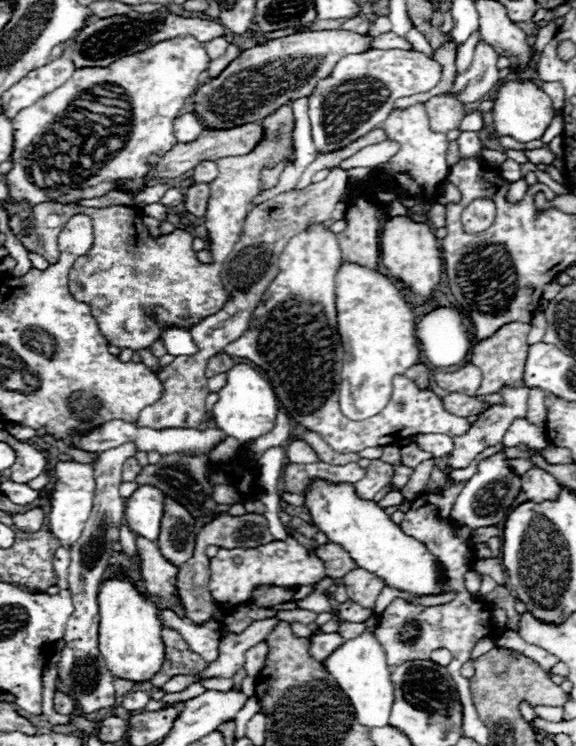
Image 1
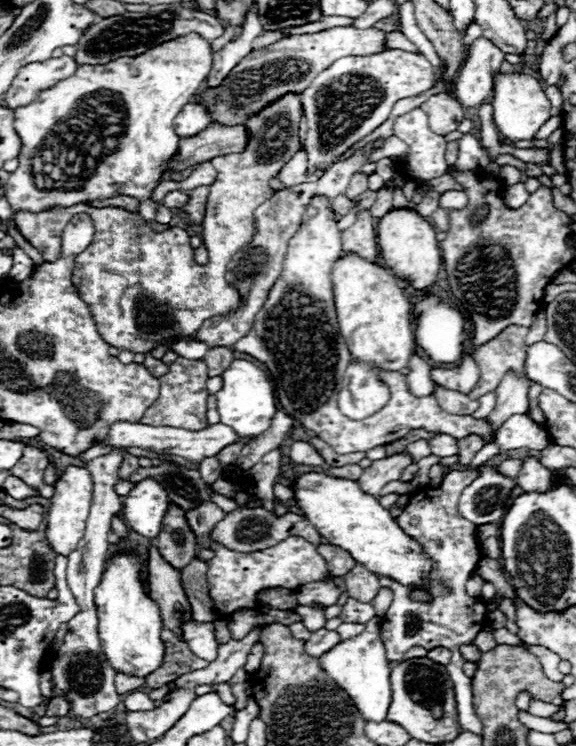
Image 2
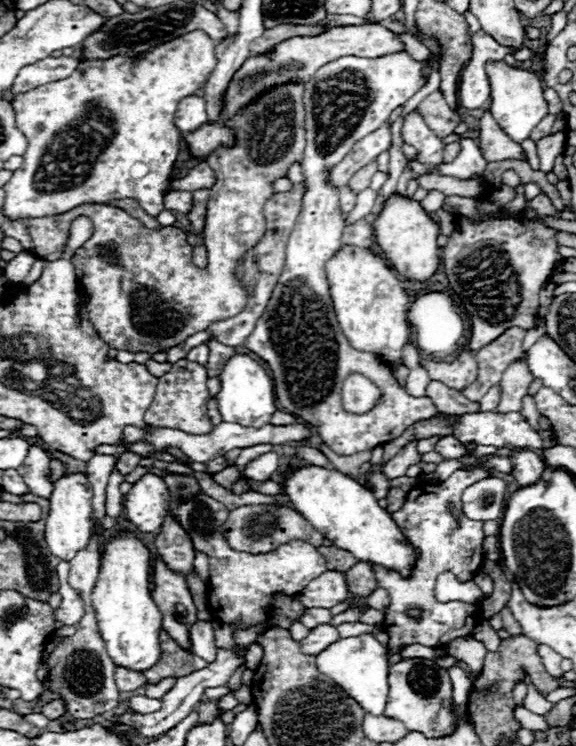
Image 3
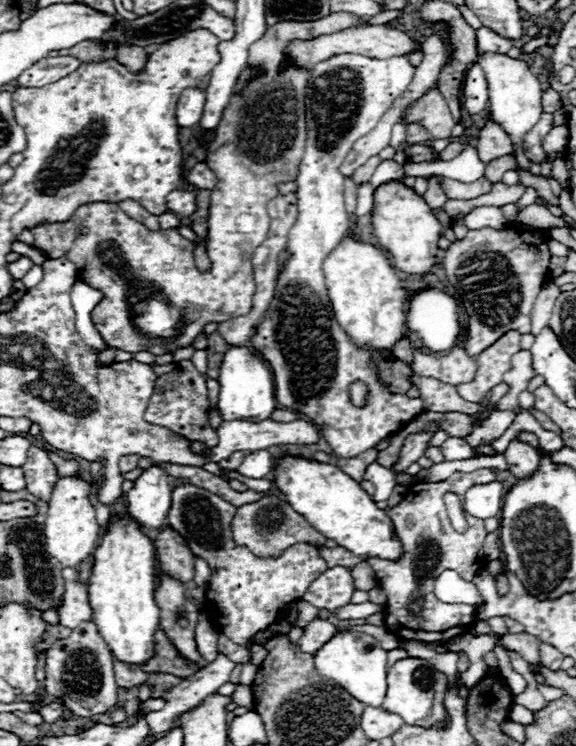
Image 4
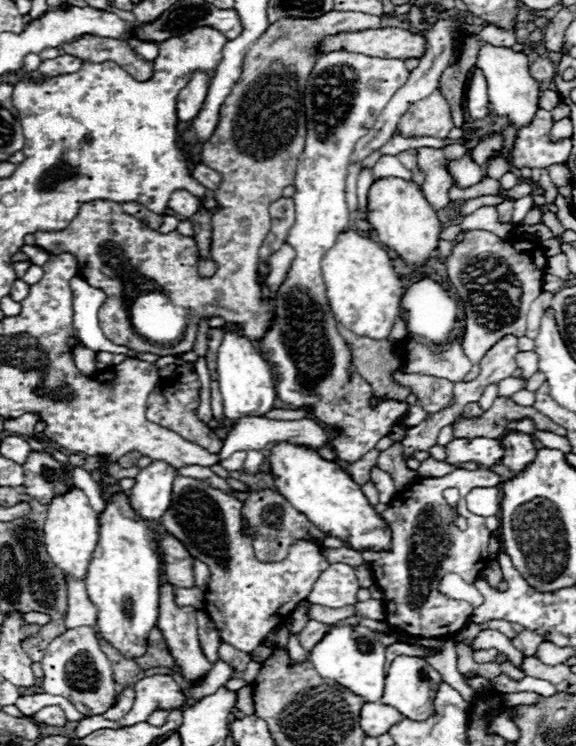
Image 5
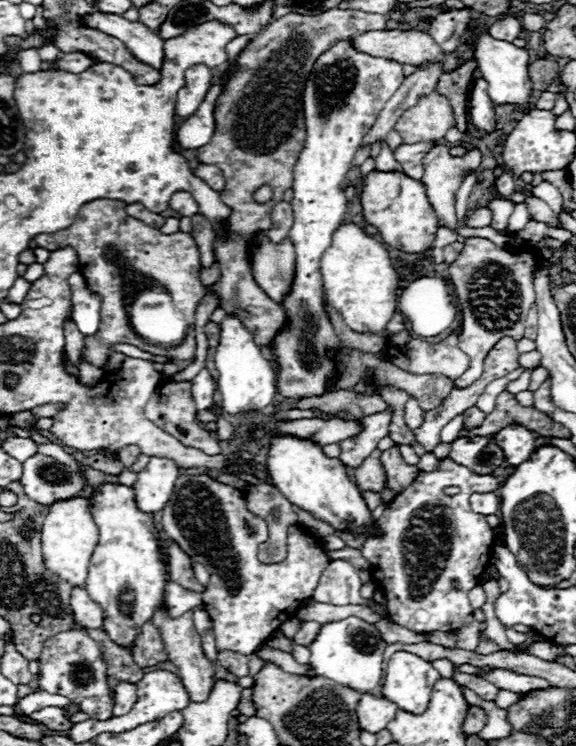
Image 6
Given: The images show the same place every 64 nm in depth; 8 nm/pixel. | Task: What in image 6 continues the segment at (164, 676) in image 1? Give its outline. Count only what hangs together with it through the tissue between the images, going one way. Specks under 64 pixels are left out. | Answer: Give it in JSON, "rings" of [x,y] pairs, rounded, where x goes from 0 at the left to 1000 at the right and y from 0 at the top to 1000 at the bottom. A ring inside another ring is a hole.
{"rings":[[[253,834],[247,839],[247,847],[236,853],[233,858],[233,879],[240,879],[240,887],[247,895],[253,893],[267,893],[274,887],[285,887],[292,885],[292,877],[288,871],[274,871],[274,866],[281,869],[281,858],[278,858],[278,850],[274,850],[274,842],[264,836],[264,834]]]}

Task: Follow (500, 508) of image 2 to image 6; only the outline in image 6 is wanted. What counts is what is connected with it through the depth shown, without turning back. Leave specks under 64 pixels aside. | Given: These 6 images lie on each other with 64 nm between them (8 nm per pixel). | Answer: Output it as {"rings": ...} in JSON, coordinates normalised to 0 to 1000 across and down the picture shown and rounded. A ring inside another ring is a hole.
{"rings":[[[826,662],[819,665],[819,684],[833,686],[833,689],[861,689],[868,684],[868,670],[865,665],[854,662]]]}

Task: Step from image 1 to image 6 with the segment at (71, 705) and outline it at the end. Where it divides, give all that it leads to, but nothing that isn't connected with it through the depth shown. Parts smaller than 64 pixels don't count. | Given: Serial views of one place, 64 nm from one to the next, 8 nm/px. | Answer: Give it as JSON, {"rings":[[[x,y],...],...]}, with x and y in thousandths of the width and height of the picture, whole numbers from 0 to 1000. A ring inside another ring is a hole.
{"rings":[[[80,946],[59,957],[52,957],[56,965],[63,965],[66,971],[76,971],[83,979],[122,979],[125,968],[118,962],[111,962],[108,952],[97,946]]]}

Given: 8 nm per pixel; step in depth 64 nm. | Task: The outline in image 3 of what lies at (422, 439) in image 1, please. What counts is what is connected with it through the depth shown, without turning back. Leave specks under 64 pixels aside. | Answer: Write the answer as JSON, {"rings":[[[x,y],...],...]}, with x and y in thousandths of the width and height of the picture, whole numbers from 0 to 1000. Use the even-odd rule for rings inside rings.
{"rings":[[[771,584],[771,587],[764,587],[764,595],[757,595],[753,603],[764,606],[767,614],[774,614],[774,617],[806,614],[806,611],[813,609],[813,601],[809,601],[799,590],[792,590],[788,584]]]}

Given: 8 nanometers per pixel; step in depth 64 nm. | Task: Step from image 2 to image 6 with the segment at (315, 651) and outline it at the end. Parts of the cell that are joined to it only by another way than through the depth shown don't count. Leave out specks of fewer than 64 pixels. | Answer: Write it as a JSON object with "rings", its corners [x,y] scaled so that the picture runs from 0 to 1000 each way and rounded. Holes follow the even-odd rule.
{"rings":[[[528,834],[524,839],[521,839],[521,845],[510,850],[510,861],[514,863],[524,863],[524,866],[535,866],[545,855],[549,855],[549,845],[556,842],[556,836],[552,834]]]}

